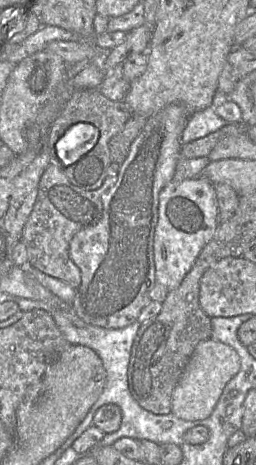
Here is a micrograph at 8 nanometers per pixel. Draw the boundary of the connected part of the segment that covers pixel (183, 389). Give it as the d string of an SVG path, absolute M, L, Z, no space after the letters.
M211 338L194 349L173 391L171 413L187 421L203 420L211 415L228 381L238 373L240 358L229 345Z

